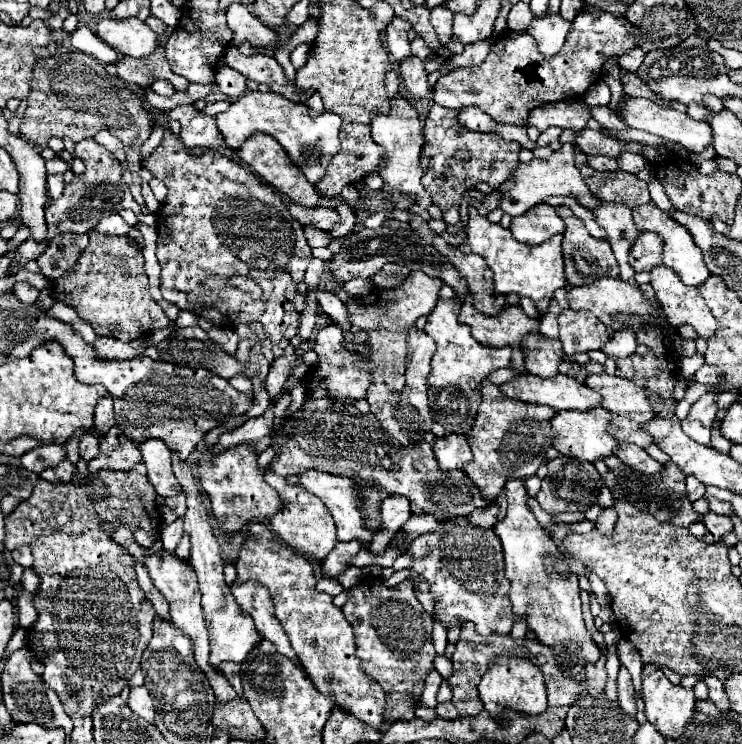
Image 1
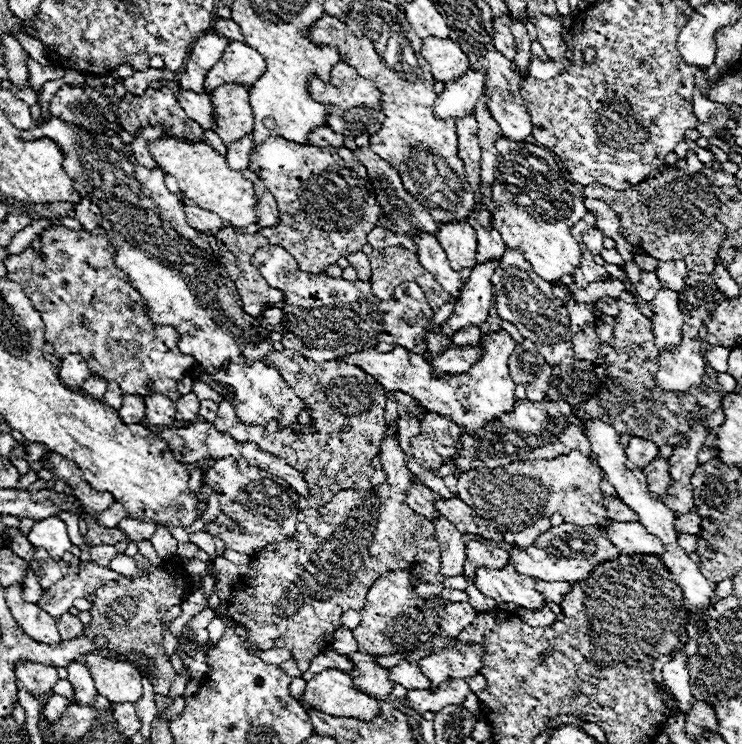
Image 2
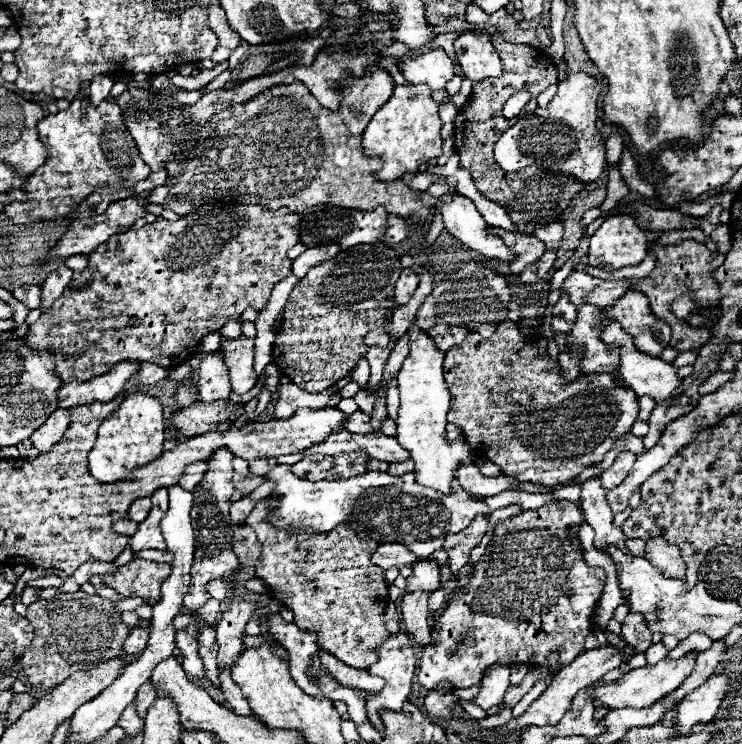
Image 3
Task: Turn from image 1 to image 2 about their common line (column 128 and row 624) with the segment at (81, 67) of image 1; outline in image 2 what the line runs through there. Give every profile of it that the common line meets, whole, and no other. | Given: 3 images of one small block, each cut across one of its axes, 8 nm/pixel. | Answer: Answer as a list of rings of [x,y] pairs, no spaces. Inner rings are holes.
[[[140,553],[134,556],[134,559],[137,567],[144,570],[146,574],[140,578],[120,576],[118,580],[112,580],[100,586],[96,590],[96,600],[90,608],[92,622],[84,630],[84,634],[88,634],[88,638],[96,638],[96,646],[108,646],[112,652],[118,652],[120,658],[116,660],[126,660],[122,654],[132,652],[132,650],[152,656],[154,668],[160,672],[160,678],[154,680],[154,690],[156,694],[166,696],[172,676],[176,676],[172,662],[162,648],[164,630],[170,628],[170,622],[166,622],[166,614],[172,606],[182,604],[184,596],[192,588],[192,578],[186,574],[184,566],[176,562],[176,558],[164,560],[164,566],[160,568],[152,568],[152,564]]]

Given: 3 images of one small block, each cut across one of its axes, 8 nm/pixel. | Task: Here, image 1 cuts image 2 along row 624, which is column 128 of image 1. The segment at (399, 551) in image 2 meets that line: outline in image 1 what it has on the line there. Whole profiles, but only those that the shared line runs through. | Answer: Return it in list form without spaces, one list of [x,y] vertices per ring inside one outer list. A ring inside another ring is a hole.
[[[90,232],[90,244],[80,254],[74,272],[54,282],[54,298],[72,306],[80,318],[92,324],[98,336],[112,336],[122,342],[140,338],[148,330],[166,328],[170,320],[148,292],[148,276],[142,252],[126,236]]]

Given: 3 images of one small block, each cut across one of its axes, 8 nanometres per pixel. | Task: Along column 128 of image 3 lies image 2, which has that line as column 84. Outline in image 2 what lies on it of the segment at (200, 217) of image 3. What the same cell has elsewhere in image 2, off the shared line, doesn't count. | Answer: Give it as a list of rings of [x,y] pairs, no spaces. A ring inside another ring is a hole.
[[[64,226],[46,230],[40,236],[44,260],[28,246],[16,256],[4,260],[8,268],[8,278],[18,282],[24,294],[30,298],[32,306],[40,312],[46,326],[46,340],[54,344],[54,356],[64,358],[66,354],[80,354],[94,374],[116,382],[124,394],[164,394],[178,402],[182,396],[176,388],[178,380],[184,378],[192,368],[196,368],[196,358],[192,354],[182,354],[178,348],[180,334],[172,326],[156,326],[146,314],[146,300],[128,282],[128,274],[114,264],[114,246],[110,244],[106,230],[70,230]]]

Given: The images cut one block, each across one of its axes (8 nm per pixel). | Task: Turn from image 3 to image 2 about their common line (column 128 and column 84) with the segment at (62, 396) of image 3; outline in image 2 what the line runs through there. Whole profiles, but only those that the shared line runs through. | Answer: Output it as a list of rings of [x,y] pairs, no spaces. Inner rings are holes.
[[[68,354],[60,360],[58,376],[68,388],[80,388],[84,378],[88,378],[88,374],[90,374],[90,368],[86,366],[84,358],[80,358],[78,354]]]

